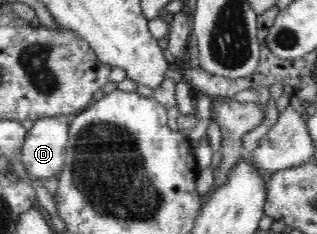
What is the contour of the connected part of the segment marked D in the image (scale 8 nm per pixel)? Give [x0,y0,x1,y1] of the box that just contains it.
[21,118,70,181]

